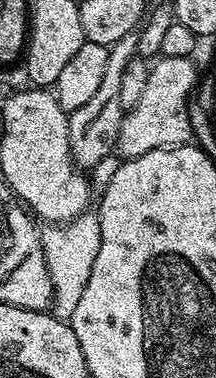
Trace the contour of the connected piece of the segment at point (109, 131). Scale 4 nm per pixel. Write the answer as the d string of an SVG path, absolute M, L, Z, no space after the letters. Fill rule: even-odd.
M133 31L124 34L120 42L111 46L108 54L108 63L100 86L96 94L80 110L69 113L68 116L68 142L70 153L75 165L79 169L94 168L101 160L106 160L118 146L118 135L122 125L124 109L120 102L120 82L124 79L124 70L128 70L128 62L132 62L138 56L138 32Z

